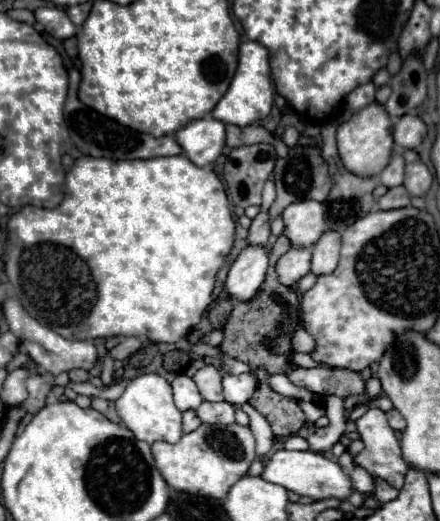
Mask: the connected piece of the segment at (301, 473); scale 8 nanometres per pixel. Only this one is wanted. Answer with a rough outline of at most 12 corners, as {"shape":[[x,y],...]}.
{"shape":[[280,449],[260,477],[288,491],[346,499],[350,477],[312,451]]}

